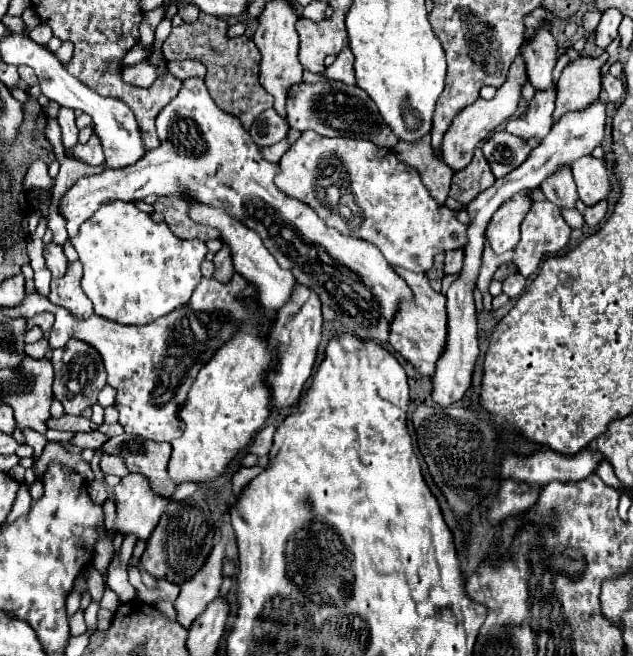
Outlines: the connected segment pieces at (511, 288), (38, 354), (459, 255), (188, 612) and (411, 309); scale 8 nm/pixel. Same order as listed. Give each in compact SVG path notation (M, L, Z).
M521 274L511 275L506 278L502 283L502 290L510 298L514 299L519 297L526 287L526 278Z
M44 335L44 339L40 339L40 341L36 341L36 343L26 345L26 353L28 353L32 359L42 359L48 350L49 343L47 335Z
M452 249L452 251L446 251L446 259L444 259L446 267L444 267L444 271L446 271L446 273L458 275L460 269L462 269L462 261L464 261L464 249Z
M228 513L222 517L220 525L220 537L216 539L216 545L208 559L204 561L202 569L188 581L184 581L180 587L180 597L176 599L174 607L178 611L178 621L184 623L184 627L190 627L190 623L206 609L206 605L220 593L222 585L222 565L226 559L226 545L236 543L232 523L228 519Z
M394 267L394 271L406 279L406 283L410 285L410 289L416 295L414 303L402 303L402 307L398 309L398 319L394 319L392 323L392 331L390 331L390 345L394 351L398 351L406 361L410 361L416 371L422 377L432 377L436 371L436 363L444 353L444 345L446 345L446 337L448 337L448 315L446 315L446 295L438 293L432 289L428 277L424 273L408 273L408 271L398 271L398 267Z

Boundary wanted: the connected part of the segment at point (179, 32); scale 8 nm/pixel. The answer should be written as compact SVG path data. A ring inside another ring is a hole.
M200 13L200 17L192 23L182 23L178 27L172 29L172 33L168 35L168 39L162 45L164 57L166 61L170 59L198 59L200 63L206 65L208 73L206 73L206 87L214 99L214 103L236 115L242 125L246 129L250 129L252 121L256 119L256 115L260 115L262 111L270 109L274 105L274 99L270 93L266 93L266 89L260 85L258 81L258 73L260 73L260 51L254 45L252 39L248 39L246 35L228 39L226 37L226 29L228 23L216 15L208 15L208 13ZM224 67L228 77L226 81L218 81L216 79L216 69Z

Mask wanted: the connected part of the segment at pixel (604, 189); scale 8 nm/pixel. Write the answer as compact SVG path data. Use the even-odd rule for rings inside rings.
M586 155L574 163L572 175L578 195L586 205L596 205L602 199L608 199L612 191L612 167L608 161Z

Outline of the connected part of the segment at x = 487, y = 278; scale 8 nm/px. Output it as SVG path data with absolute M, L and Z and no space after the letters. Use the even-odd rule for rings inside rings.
M486 243L486 249L484 249L484 255L482 255L482 267L480 267L480 277L478 277L478 289L484 297L484 309L488 311L490 309L490 303L492 303L492 295L488 293L488 285L492 281L492 275L494 271L502 265L502 263L510 262L513 258L514 252L506 252L501 255L494 255L494 251L488 247Z

